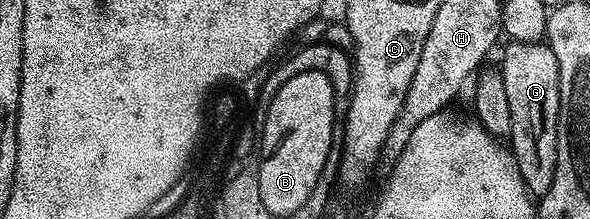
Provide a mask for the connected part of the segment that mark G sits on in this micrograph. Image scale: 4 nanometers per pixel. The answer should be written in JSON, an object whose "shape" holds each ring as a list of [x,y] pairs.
{"shape":[[[507,43],[502,56],[500,75],[508,94],[508,110],[512,126],[508,144],[514,147],[512,157],[518,173],[531,197],[541,198],[552,186],[558,157],[558,115],[560,114],[560,78],[556,54],[549,44]]]}

